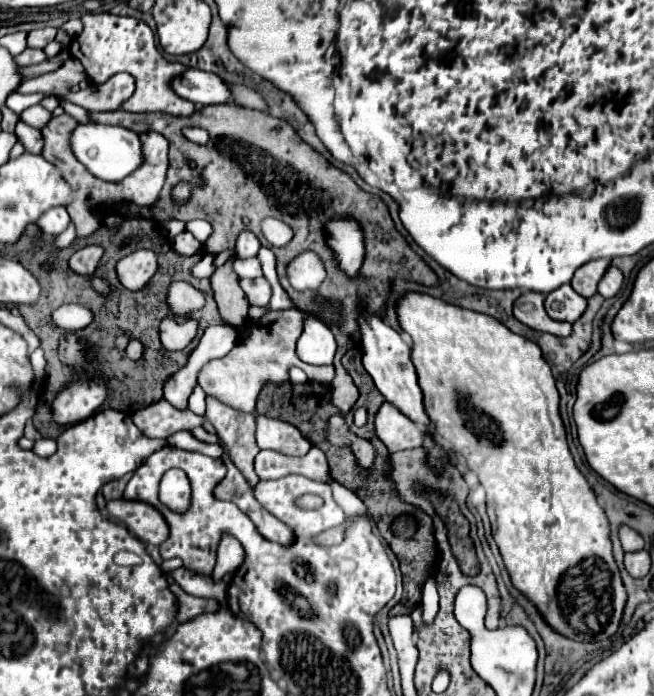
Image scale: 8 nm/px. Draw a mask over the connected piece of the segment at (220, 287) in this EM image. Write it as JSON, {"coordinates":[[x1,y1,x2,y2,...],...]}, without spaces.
{"coordinates":[[232,265,218,267,212,273,210,283,214,289,214,299,218,303,220,317,228,325,240,327,246,319,246,299,244,299,244,291,238,285,238,275,234,273]]}

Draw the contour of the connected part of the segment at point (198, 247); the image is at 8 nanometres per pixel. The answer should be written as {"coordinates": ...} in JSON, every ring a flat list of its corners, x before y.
{"coordinates":[[188,231,176,235,174,241,172,241,172,247,180,255,196,255,196,253,202,251,202,243,192,233,188,233]]}

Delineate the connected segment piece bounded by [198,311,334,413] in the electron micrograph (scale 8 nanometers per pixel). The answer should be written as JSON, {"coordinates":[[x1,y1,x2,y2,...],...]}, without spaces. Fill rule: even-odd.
{"coordinates":[[268,311,260,319,246,323,240,339,236,341,236,347,228,353,228,357,212,359,204,365,204,369,200,369,198,385,204,389,206,395,212,395,226,405,248,413,256,411,256,397,264,385,268,383,282,385,288,381,290,367,300,367,308,375,308,379,328,385,334,379,332,367,316,367,316,365,302,363,298,359,296,341,300,333,302,333,300,311]]}

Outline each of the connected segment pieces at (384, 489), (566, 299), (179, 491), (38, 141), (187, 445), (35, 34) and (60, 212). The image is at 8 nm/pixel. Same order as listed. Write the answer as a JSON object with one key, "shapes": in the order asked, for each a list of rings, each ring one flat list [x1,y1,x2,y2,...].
{"shapes":[[[336,449,336,451,332,451,332,455,344,457,342,461,334,461,326,453,332,477,340,485,352,489,368,505,368,513,372,513,372,519,378,521,376,525,378,525,382,537,388,541,390,549,394,551,394,555,400,561,402,579,404,579,404,597,400,599,400,603,396,603,390,609,390,617,410,615,420,603,422,585,426,583,426,577,430,577,430,567,436,557,436,539,434,539,432,519,422,509,416,509,398,497,394,485,384,477,384,461,374,461,374,465,370,469,360,469,360,465,358,465,358,461,354,461,356,457,350,449]],[[562,285,546,295,546,313,556,321,574,323,586,309,586,299,580,297,570,285]],[[177,468,167,471,160,481,160,501,182,513,188,509,190,499,191,486,184,471]],[[18,121,14,133,16,133,18,141,24,145,24,149,28,153,34,153,34,155,40,155,42,153,42,133,38,129,34,129,34,127]],[[178,431,168,437,168,443,186,451,198,451,198,439,194,439,188,431]],[[53,27,30,31,30,35,28,35,28,47,32,47,32,49,44,49,50,41,55,39,57,32,58,29]],[[54,207,48,209,38,221,36,221,38,229,42,233,50,233,50,235,60,235,62,231,66,231,66,227,70,225,70,215,64,207]]]}

